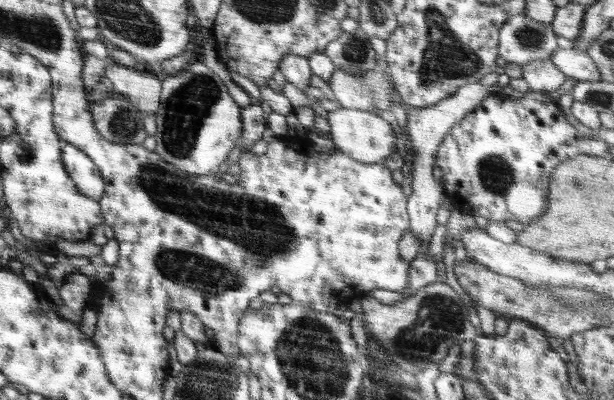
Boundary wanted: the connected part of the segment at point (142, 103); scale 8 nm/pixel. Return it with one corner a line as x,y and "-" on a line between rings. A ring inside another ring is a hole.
116,62
105,68
104,76
112,82
112,90
129,98
139,113
143,113
143,118
155,114
159,109
162,75
155,69
142,73

